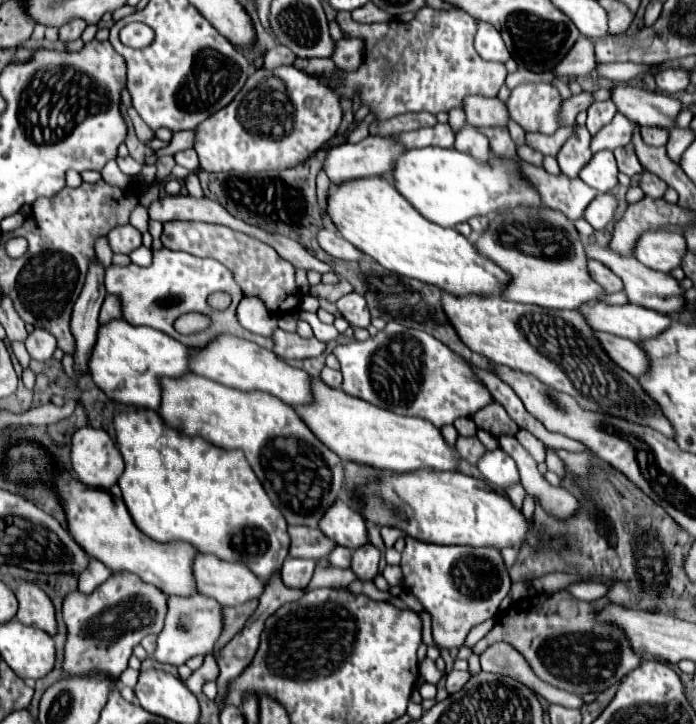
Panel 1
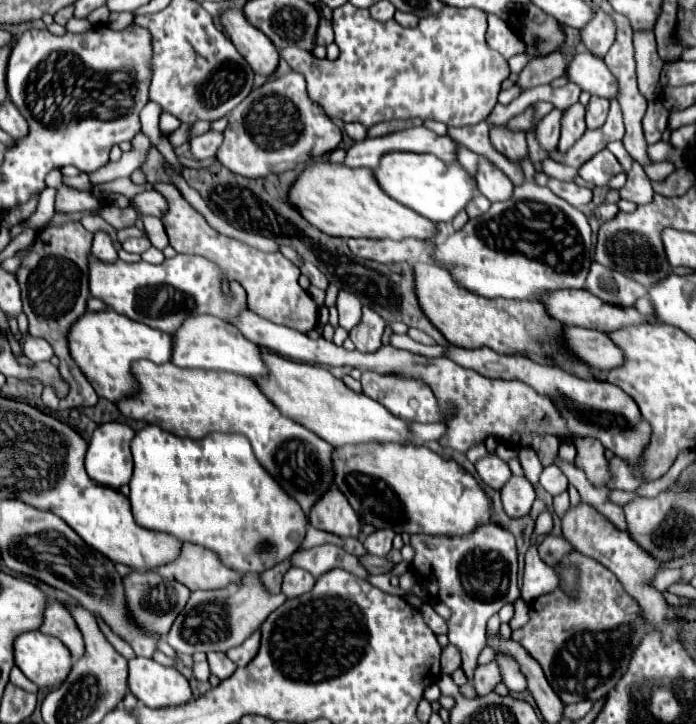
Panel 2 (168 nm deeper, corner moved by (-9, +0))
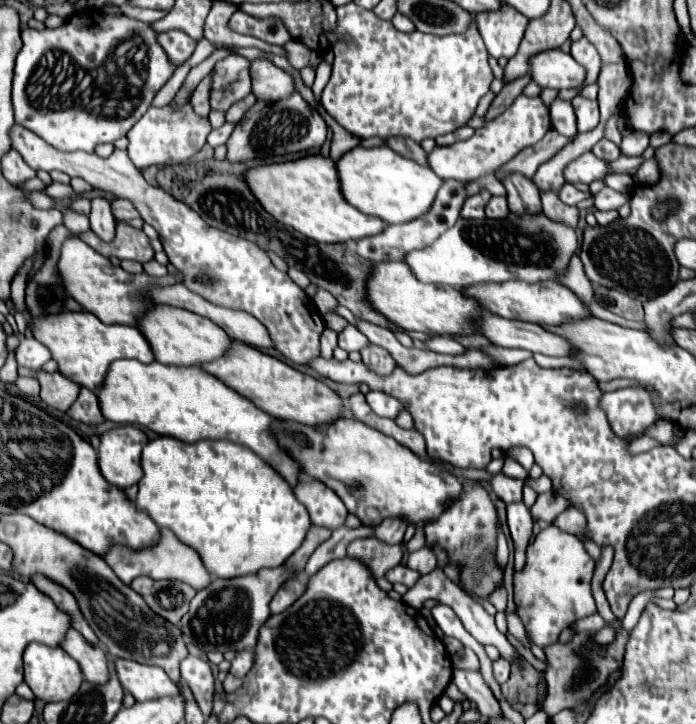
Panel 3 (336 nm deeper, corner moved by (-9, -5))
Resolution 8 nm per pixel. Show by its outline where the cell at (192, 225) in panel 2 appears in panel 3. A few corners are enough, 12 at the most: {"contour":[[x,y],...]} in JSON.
{"contour":[[18,124],[14,150],[130,200],[182,284],[252,314],[294,364],[324,320],[256,244],[148,184],[126,150],[68,154]]}

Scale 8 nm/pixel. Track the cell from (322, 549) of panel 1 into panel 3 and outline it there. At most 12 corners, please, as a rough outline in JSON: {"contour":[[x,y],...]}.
{"contour":[[358,538],[348,556],[382,578],[402,560],[402,544]]}

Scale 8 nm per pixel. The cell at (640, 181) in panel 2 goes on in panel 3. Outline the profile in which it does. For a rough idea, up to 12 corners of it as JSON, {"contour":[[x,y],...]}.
{"contour":[[612,188],[594,194],[594,210],[618,210],[628,194]]}

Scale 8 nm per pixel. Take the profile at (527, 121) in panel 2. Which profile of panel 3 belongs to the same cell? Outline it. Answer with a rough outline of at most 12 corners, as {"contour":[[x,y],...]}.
{"contour":[[522,94],[472,138],[436,146],[430,168],[472,182],[552,128],[548,106]]}

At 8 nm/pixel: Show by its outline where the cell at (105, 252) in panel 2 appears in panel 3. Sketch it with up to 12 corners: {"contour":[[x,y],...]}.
{"contour":[[92,198],[90,226],[104,240],[114,238],[116,220],[108,198]]}

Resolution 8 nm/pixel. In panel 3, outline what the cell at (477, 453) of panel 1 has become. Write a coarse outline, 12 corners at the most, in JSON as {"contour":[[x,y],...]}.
{"contour":[[506,474],[492,478],[492,488],[506,504],[522,500],[522,480]]}

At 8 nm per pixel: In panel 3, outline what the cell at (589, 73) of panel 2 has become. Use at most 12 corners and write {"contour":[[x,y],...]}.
{"contour":[[562,50],[528,60],[532,82],[542,88],[572,88],[584,68]]}

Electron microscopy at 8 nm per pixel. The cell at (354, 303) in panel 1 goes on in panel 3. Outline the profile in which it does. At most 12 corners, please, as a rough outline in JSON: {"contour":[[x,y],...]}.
{"contour":[[378,346],[362,352],[362,362],[378,376],[388,376],[396,362]]}

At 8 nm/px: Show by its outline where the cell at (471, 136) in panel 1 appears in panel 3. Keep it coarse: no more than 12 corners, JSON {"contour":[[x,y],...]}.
{"contour":[[492,196],[486,216],[504,220],[508,210],[506,198]]}

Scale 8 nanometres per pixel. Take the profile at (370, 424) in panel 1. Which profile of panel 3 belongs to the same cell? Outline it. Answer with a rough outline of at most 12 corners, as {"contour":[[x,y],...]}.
{"contour":[[232,342],[200,368],[308,426],[348,416],[318,378]]}

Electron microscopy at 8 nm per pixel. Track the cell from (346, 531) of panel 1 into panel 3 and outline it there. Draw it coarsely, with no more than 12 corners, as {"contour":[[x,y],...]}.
{"contour":[[300,480],[296,498],[312,524],[344,526],[348,510],[318,480]]}

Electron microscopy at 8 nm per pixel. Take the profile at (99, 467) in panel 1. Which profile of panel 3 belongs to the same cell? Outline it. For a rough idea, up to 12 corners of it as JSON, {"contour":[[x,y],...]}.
{"contour":[[116,426],[100,436],[102,476],[128,488],[142,478],[144,430]]}

